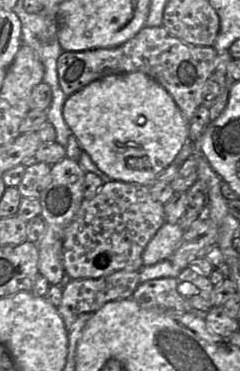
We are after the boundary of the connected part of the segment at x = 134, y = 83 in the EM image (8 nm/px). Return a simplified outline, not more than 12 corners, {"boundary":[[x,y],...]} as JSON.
{"boundary":[[143,72],[67,97],[63,118],[112,181],[151,186],[189,139]]}

